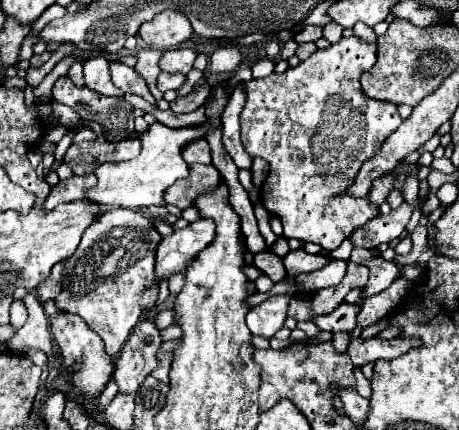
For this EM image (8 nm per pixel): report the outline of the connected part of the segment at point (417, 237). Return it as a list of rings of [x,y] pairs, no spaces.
[[[422,216],[411,236],[413,242],[411,251],[407,255],[396,255],[396,259],[402,260],[404,265],[414,266],[421,253],[428,251],[426,225],[427,217]]]

